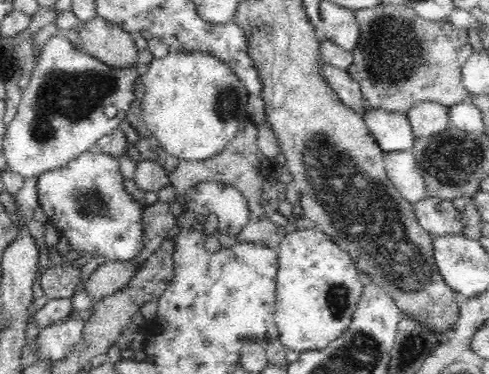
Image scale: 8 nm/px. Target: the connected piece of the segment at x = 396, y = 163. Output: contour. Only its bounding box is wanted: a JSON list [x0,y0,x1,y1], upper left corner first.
[383,149,427,204]

